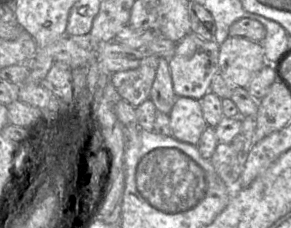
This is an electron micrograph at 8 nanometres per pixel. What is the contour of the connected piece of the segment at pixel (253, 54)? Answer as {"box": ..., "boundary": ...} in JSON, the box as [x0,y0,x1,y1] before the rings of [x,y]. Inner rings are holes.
{"box":[219,36,267,88],"boundary":[[[229,36],[219,45],[219,74],[237,86],[246,88],[251,78],[267,62],[261,43]]]}

